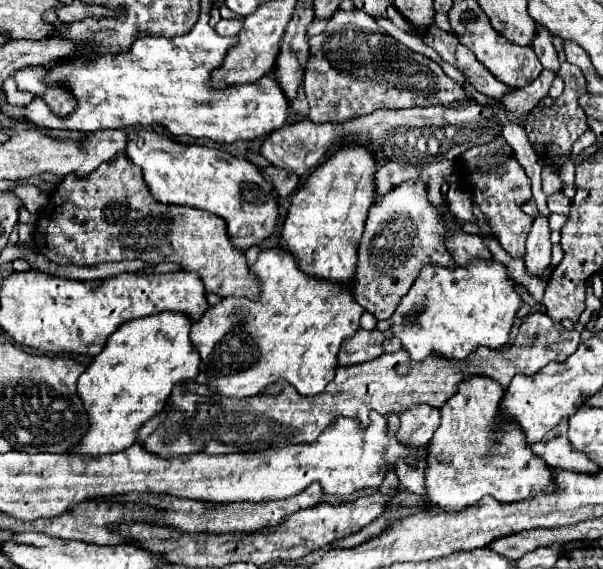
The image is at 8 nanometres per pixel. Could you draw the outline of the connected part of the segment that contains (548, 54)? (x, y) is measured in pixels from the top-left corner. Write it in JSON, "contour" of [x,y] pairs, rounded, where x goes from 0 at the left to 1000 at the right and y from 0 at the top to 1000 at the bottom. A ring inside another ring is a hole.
{"contour":[[[892,47],[889,72],[882,76],[882,86],[892,97],[892,104],[896,104],[896,111],[899,111],[902,121],[909,121],[915,128],[925,128],[929,107],[922,100],[922,90],[919,90],[919,79],[915,79],[915,62],[909,58],[909,51],[896,51]]]}

